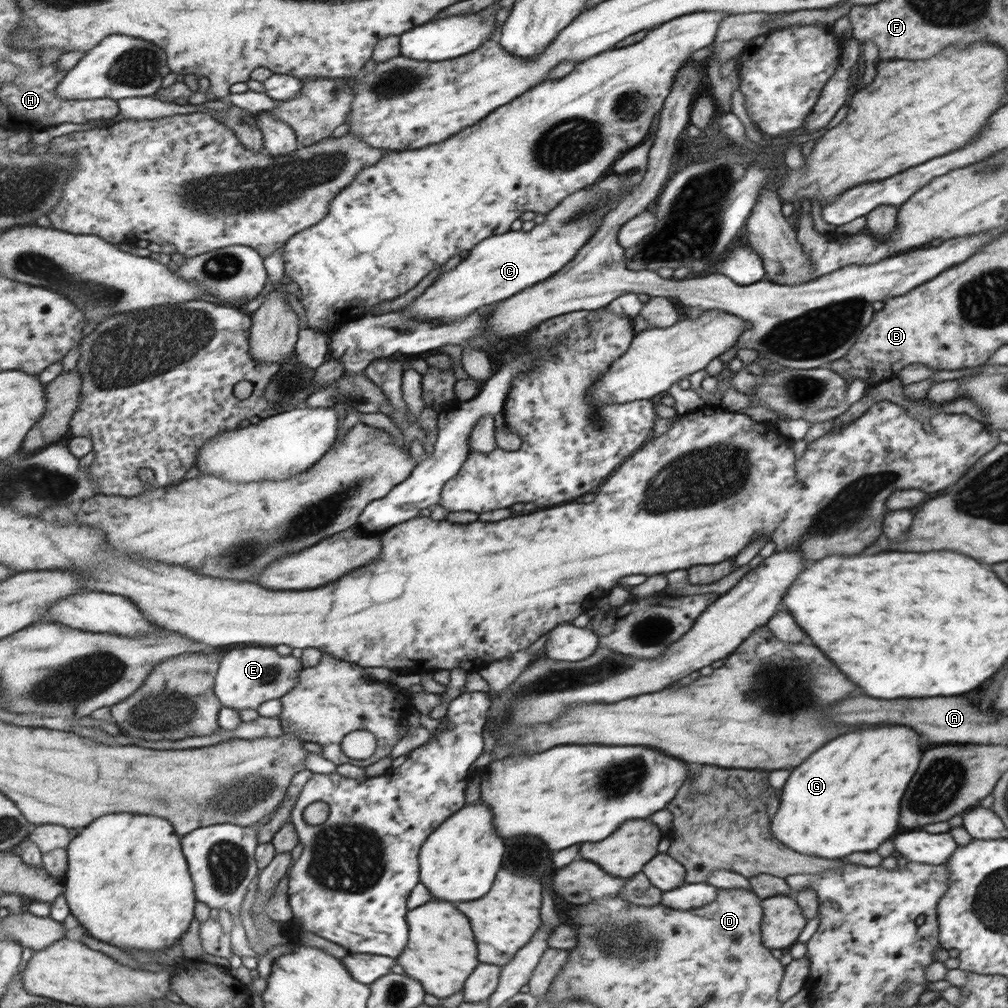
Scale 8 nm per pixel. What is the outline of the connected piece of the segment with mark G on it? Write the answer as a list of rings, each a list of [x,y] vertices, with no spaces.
[[[884,726],[850,732],[818,748],[782,788],[780,808],[770,822],[774,838],[790,849],[826,858],[876,850],[898,832],[900,800],[922,756],[918,738],[906,726]]]

